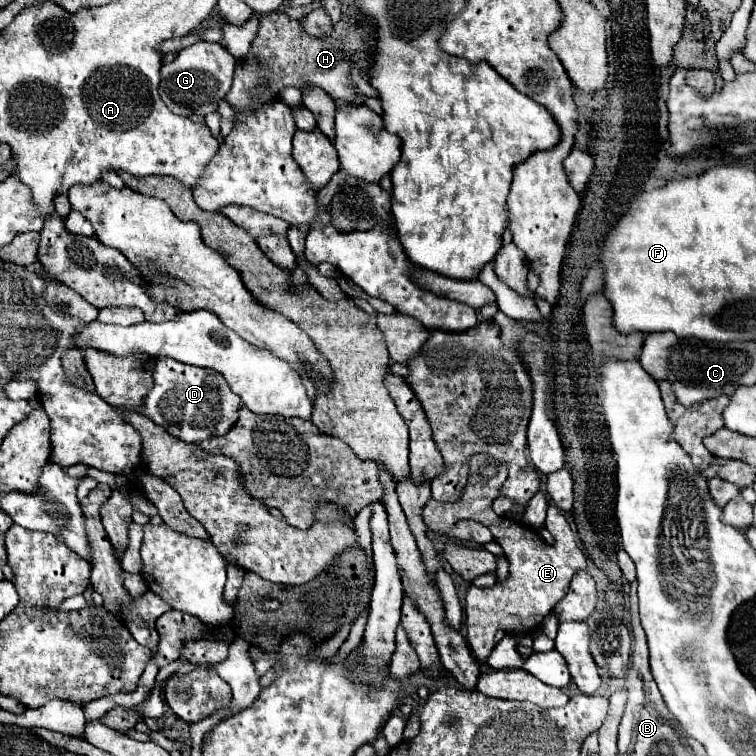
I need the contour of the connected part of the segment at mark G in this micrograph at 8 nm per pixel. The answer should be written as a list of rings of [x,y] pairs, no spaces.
[[[196,42],[178,52],[176,60],[164,64],[160,70],[160,98],[164,104],[178,116],[206,116],[216,112],[218,102],[232,86],[236,60],[222,48],[220,44],[212,42]]]

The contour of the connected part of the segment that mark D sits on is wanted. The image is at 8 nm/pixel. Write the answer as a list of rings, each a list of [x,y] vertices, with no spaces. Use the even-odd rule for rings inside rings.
[[[158,358],[154,368],[154,386],[140,412],[168,430],[174,438],[188,444],[200,444],[212,436],[226,436],[238,420],[240,404],[242,400],[230,390],[220,372],[182,364],[174,358]]]

